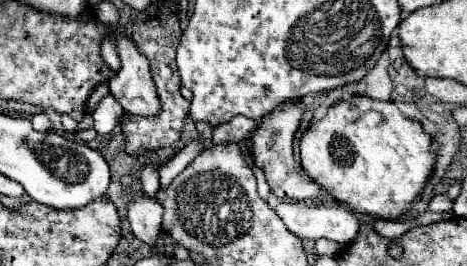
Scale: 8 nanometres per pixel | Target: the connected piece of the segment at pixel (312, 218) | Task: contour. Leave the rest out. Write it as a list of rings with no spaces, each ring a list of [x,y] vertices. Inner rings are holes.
[[[280,203],[276,213],[286,229],[302,241],[330,239],[336,243],[352,243],[360,227],[356,215],[344,207]]]

